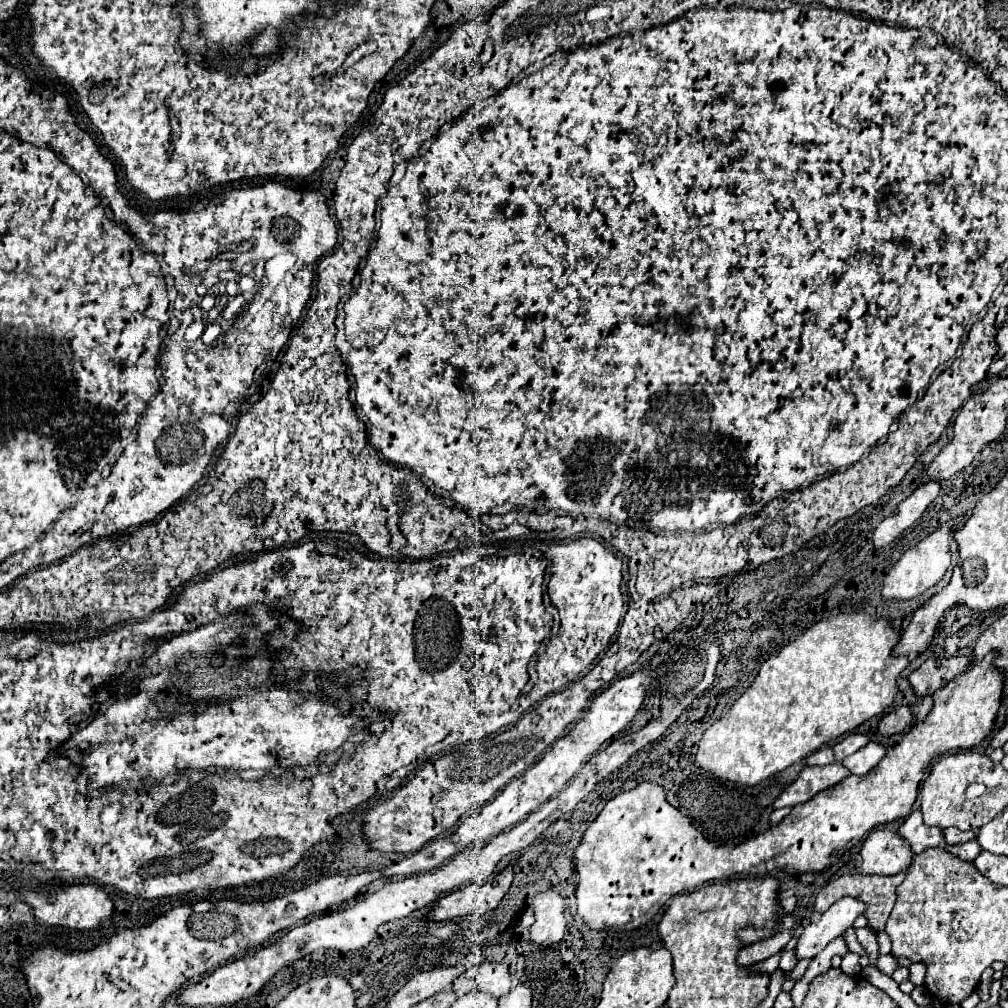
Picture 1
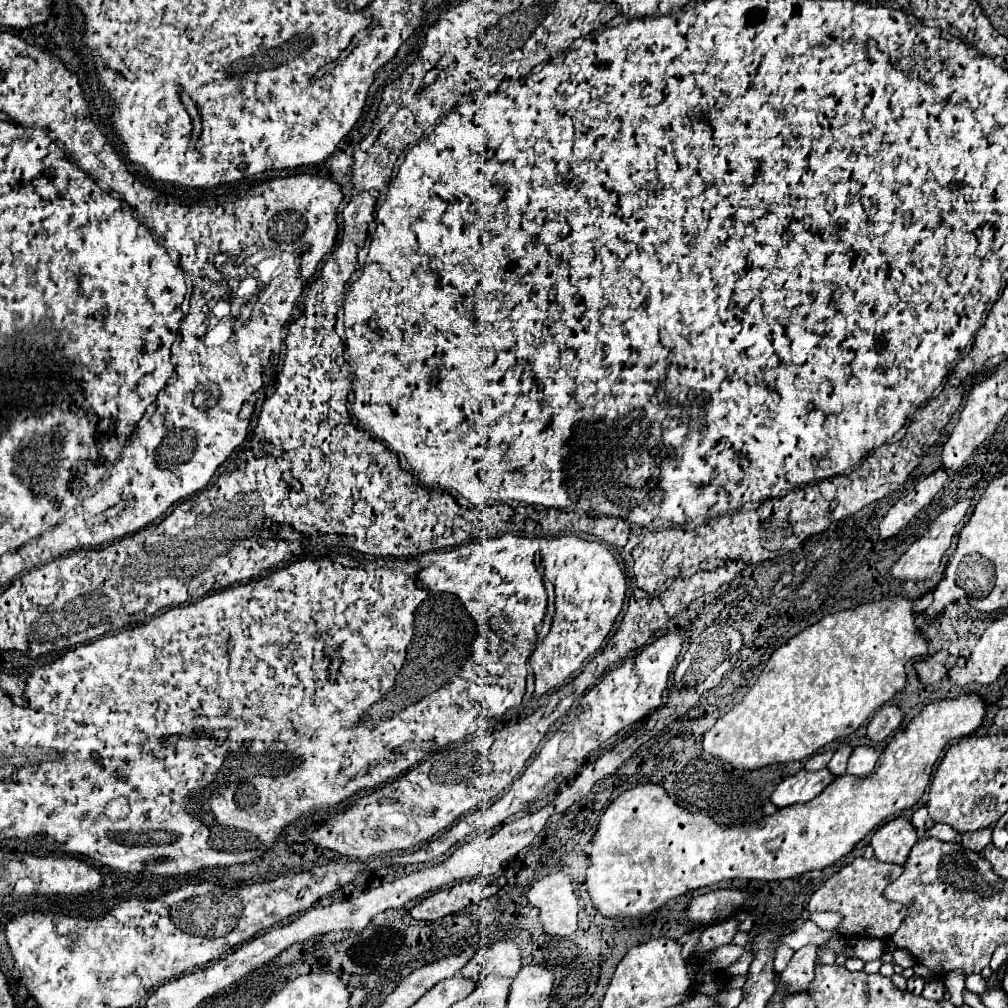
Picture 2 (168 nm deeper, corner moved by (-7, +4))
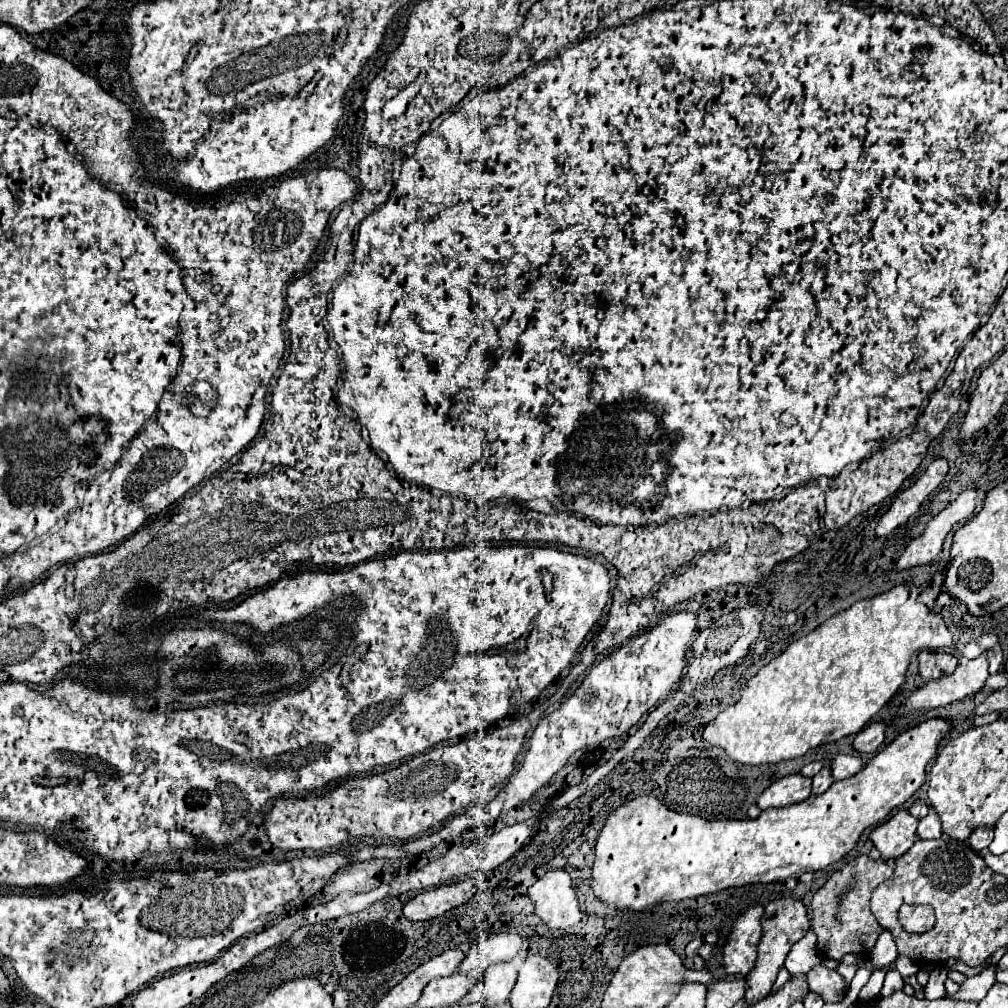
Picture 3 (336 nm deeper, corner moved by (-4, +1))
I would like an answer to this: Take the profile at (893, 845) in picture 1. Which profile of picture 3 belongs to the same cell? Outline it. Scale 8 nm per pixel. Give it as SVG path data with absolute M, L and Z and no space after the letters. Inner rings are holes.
M900 810L890 820L876 826L870 834L870 840L880 852L882 860L898 858L916 842L916 828L918 820L908 814L908 810Z

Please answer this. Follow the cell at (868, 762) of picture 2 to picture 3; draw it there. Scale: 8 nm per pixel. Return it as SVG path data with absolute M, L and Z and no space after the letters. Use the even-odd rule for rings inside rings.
M838 754L838 756L832 758L830 772L832 772L834 780L844 780L844 778L850 778L850 776L858 774L862 770L862 766L864 766L864 760L860 760L860 758Z

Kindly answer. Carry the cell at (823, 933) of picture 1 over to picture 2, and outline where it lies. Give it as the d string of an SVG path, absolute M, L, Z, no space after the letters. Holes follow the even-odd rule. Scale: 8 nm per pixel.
M805 945L799 951L795 951L795 955L791 957L787 969L781 973L781 983L789 985L787 993L797 993L797 991L805 991L807 985L813 981L813 955L817 953L817 945Z

